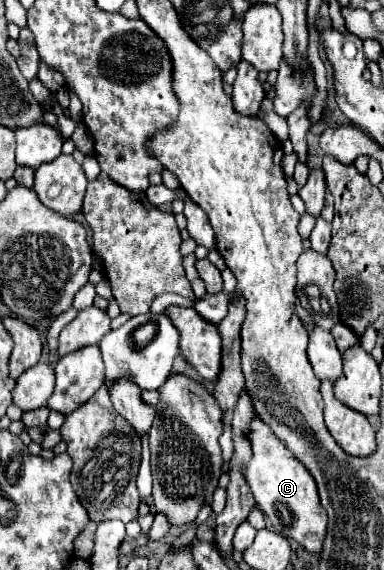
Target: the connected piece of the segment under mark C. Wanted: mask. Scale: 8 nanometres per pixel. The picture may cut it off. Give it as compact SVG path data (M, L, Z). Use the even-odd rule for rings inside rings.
M254 418L250 422L248 440L252 446L252 458L242 468L242 474L252 490L256 506L268 516L274 532L294 538L308 552L318 554L326 536L328 516L326 510L322 510L320 506L312 474L306 470L306 466L302 466L302 462L298 462L298 458L294 458L294 454L274 436L270 426L266 426L260 418Z

